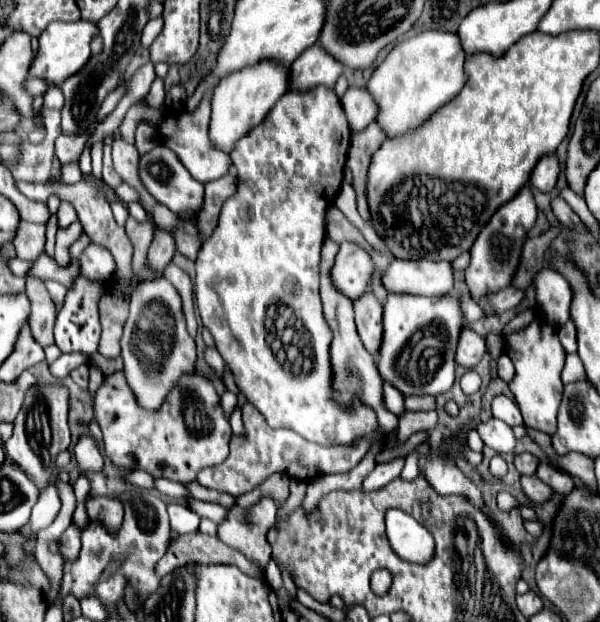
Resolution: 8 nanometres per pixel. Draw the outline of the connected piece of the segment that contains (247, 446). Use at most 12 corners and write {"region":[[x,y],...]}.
{"region":[[255,405],[229,457],[197,481],[233,497],[273,473],[311,481],[353,469],[373,445],[315,445],[271,429]]}

